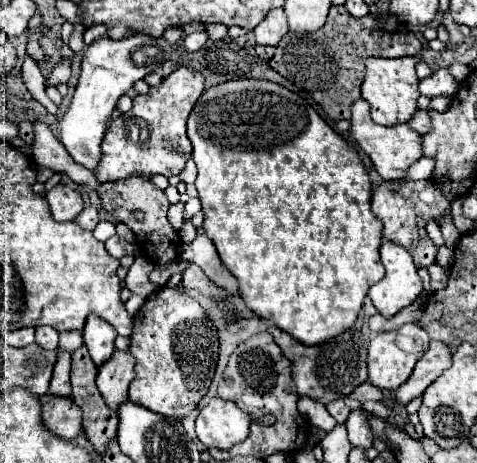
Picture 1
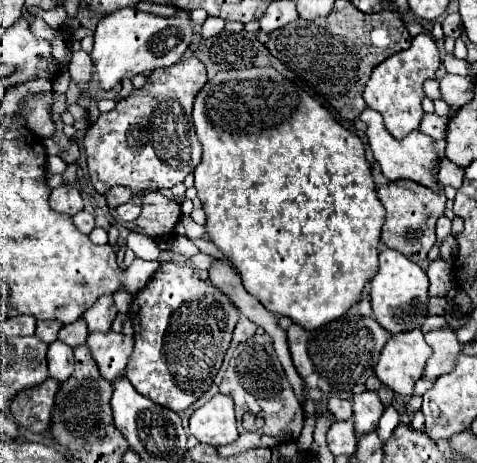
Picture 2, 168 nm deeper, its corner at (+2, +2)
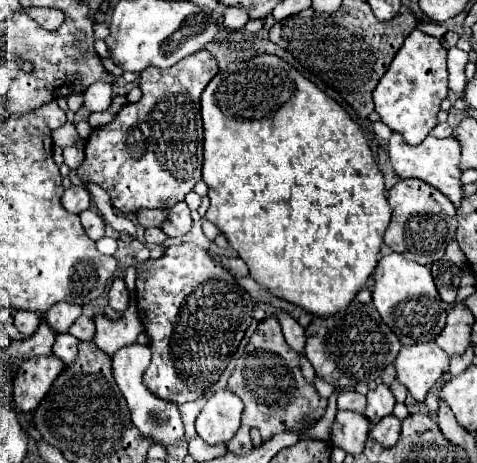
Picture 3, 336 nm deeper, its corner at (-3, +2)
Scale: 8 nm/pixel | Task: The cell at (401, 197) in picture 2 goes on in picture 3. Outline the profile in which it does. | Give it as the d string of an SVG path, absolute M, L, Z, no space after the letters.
M399 180L389 190L387 200L393 210L393 218L385 232L385 244L393 252L399 252L419 264L431 266L433 262L441 260L447 244L455 238L457 230L455 206L451 200L447 200L441 192L435 192L435 188L429 184L423 184L423 180Z

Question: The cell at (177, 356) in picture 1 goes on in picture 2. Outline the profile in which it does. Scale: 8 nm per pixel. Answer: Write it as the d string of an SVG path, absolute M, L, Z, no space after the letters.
M162 262L150 282L132 296L128 316L136 342L126 378L142 396L184 412L212 386L240 312L212 282L200 278L196 268Z

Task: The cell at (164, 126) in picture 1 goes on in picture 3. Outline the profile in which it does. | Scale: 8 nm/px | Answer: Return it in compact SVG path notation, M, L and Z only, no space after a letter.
M199 50L187 58L183 58L179 64L167 68L167 70L159 70L159 68L147 68L147 72L143 72L139 76L139 88L143 90L143 98L135 104L125 104L113 122L101 126L101 128L95 128L89 138L87 138L87 144L85 144L85 160L83 164L77 168L77 176L83 180L83 182L93 182L93 184L99 184L111 198L111 204L121 210L121 212L135 212L139 208L171 208L175 202L183 200L187 192L193 190L195 182L201 180L201 164L203 164L203 122L201 122L201 106L199 106L199 98L201 98L201 92L205 90L205 86L211 82L211 78L219 72L217 68L217 62L215 58L207 52L207 50Z

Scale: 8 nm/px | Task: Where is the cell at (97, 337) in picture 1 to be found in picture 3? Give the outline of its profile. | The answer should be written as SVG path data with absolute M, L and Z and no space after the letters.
M115 278L111 290L109 290L109 306L115 310L115 312L123 312L129 304L129 294L127 294L127 288L125 288L125 282L123 278Z

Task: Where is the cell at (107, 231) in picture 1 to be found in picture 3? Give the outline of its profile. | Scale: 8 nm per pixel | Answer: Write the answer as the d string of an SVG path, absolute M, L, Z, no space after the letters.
M103 236L101 240L97 240L97 250L101 254L115 254L117 250L117 240L115 238L109 238L109 236Z

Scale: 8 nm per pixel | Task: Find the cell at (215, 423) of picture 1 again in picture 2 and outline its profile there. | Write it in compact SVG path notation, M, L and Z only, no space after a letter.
M216 394L190 416L190 434L204 444L224 446L238 438L234 402L226 394Z

